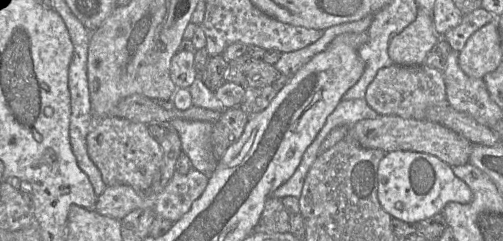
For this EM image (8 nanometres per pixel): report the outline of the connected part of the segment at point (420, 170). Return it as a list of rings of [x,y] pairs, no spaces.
[[[413,151],[388,152],[378,167],[378,200],[382,208],[395,219],[418,223],[442,212],[449,202],[470,203],[472,191],[457,178],[452,167],[437,157]]]

